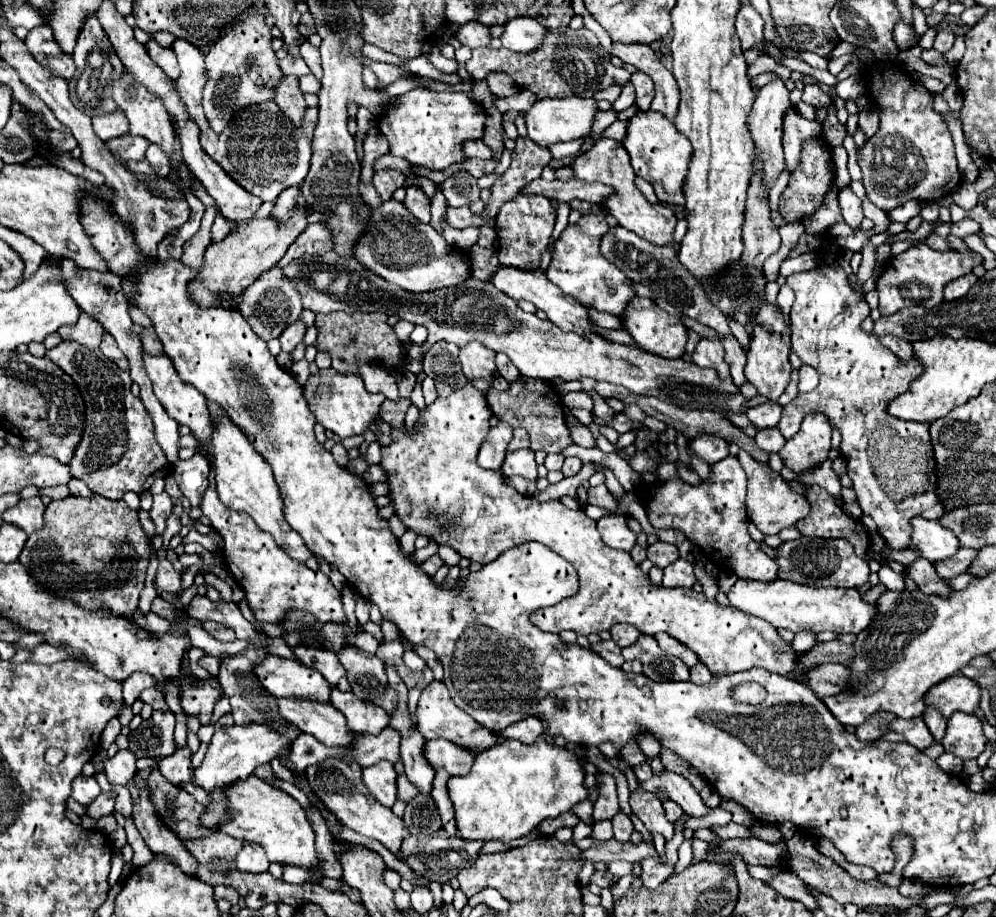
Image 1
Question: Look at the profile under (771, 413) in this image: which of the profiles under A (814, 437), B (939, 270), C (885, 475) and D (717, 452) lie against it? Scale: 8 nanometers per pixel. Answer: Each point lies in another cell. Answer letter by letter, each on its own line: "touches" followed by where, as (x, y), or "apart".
A: apart
B: apart
C: touches (780, 416)
D: apart

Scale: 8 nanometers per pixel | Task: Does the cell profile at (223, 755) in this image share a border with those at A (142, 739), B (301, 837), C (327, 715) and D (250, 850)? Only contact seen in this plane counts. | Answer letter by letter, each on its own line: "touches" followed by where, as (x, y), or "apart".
A: apart
B: touches (228, 785)
C: touches (296, 725)
D: apart

